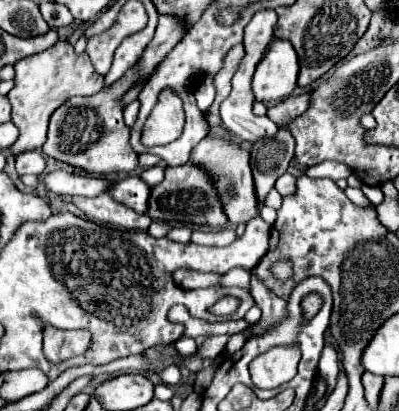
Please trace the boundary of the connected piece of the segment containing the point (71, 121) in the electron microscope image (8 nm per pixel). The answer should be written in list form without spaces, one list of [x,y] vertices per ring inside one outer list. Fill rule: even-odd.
[[[159,16],[159,24],[155,30],[153,40],[143,50],[141,58],[111,86],[103,88],[95,96],[79,96],[69,98],[63,106],[59,106],[49,120],[49,134],[43,144],[43,154],[67,162],[75,168],[83,168],[91,174],[109,174],[109,172],[133,172],[139,166],[139,156],[133,152],[129,144],[129,128],[123,122],[123,94],[135,86],[145,76],[151,76],[153,70],[159,66],[159,62],[177,46],[177,42],[183,38],[185,30],[181,22],[175,22],[175,18]],[[171,32],[171,42],[169,42]]]

